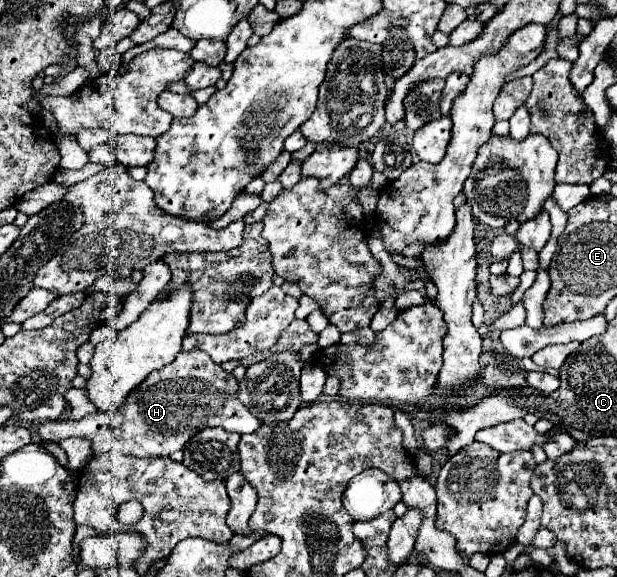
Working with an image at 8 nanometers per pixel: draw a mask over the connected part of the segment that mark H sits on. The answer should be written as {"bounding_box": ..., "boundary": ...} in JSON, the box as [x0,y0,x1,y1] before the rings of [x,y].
{"bounding_box":[38,351,260,457],"boundary":[[[180,351],[174,363],[154,371],[136,387],[126,403],[116,413],[94,413],[80,421],[44,421],[38,425],[38,433],[44,441],[58,443],[66,437],[84,437],[92,443],[94,455],[106,453],[106,451],[120,451],[122,455],[134,455],[134,457],[166,457],[174,451],[180,451],[184,443],[196,435],[196,431],[202,431],[204,427],[224,427],[230,433],[252,433],[260,427],[260,421],[238,401],[238,381],[232,373],[226,373],[218,363],[210,359],[204,351]]]}

